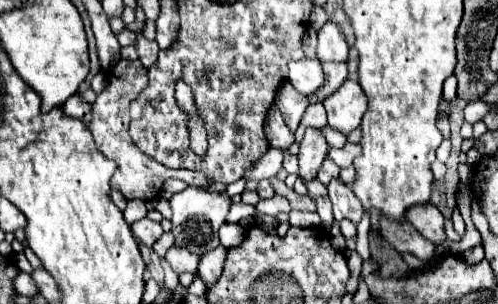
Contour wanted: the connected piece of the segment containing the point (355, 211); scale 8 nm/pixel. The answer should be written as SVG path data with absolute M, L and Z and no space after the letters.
M332 181L328 185L328 197L334 205L334 219L338 222L348 219L354 224L362 219L364 207L360 199L352 193L352 189L340 181Z

